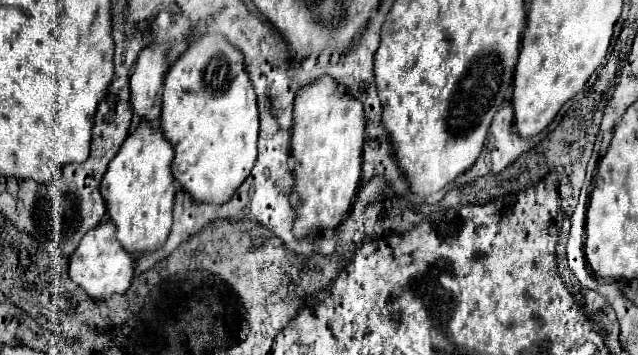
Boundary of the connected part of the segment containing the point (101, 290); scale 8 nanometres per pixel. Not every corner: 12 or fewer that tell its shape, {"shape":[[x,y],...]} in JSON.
{"shape":[[110,221],[84,235],[70,279],[92,301],[124,293],[134,255]]}

